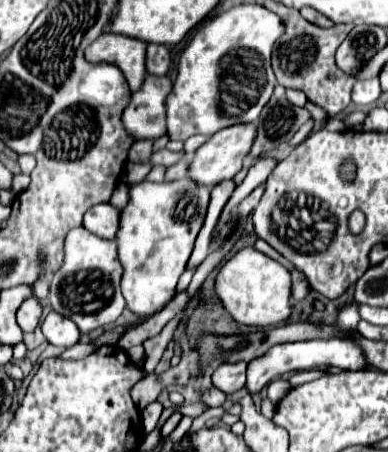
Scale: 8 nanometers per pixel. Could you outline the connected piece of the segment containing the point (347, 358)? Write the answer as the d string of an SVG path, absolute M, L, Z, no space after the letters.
M328 338L328 340L306 340L306 342L284 342L272 346L266 354L260 358L254 358L248 364L248 382L246 388L254 394L260 392L268 382L274 378L286 374L286 372L298 372L298 370L312 370L318 366L338 366L344 370L364 370L368 368L364 356L360 354L360 346L354 344L352 340L340 340L340 338Z

